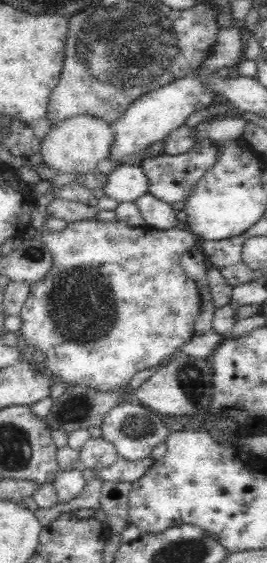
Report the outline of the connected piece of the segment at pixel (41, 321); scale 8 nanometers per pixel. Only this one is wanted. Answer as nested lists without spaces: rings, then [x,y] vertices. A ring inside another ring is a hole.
[[[97,219],[78,220],[65,230],[27,227],[23,237],[43,242],[51,254],[52,264],[46,276],[32,284],[18,316],[21,326],[16,331],[22,354],[41,371],[67,386],[85,386],[101,392],[119,390],[140,371],[162,365],[177,349],[195,335],[194,322],[201,310],[201,296],[195,281],[187,277],[181,258],[197,246],[200,237],[189,231],[155,229],[149,225],[129,226]],[[33,352],[41,352],[42,361],[35,362]]]

